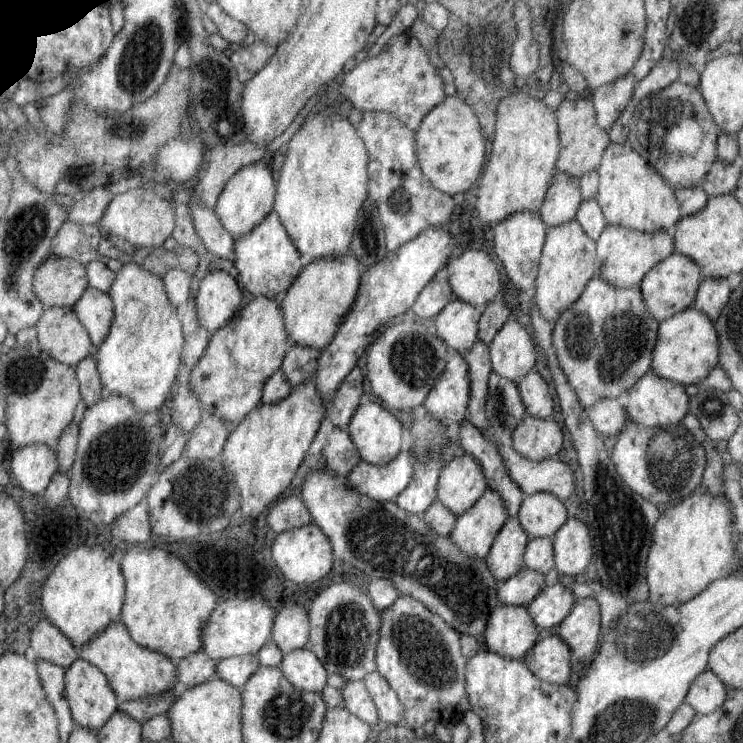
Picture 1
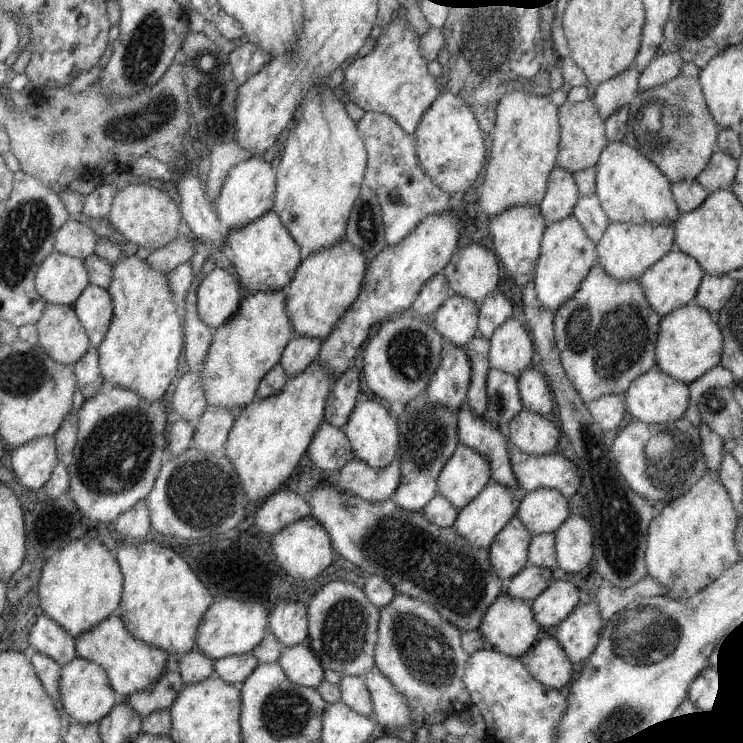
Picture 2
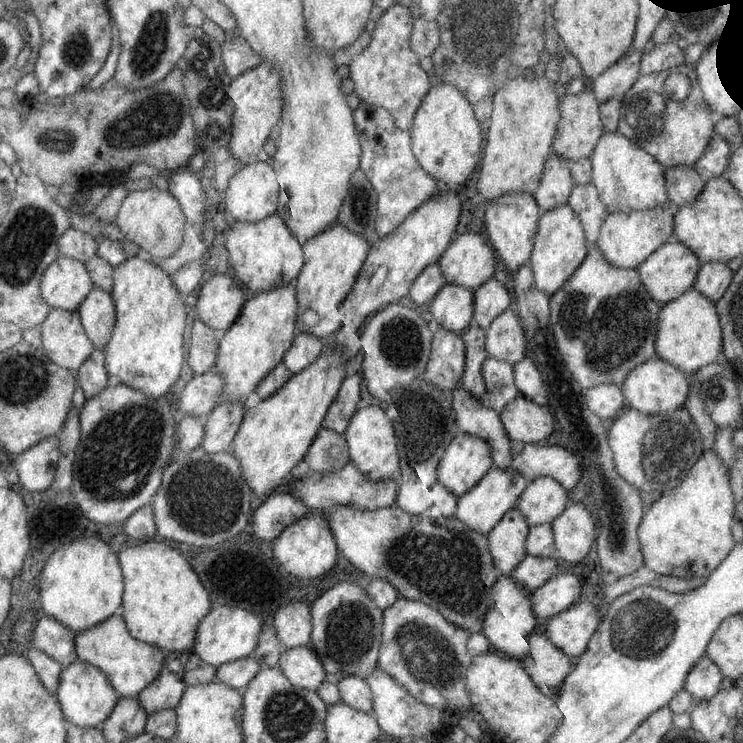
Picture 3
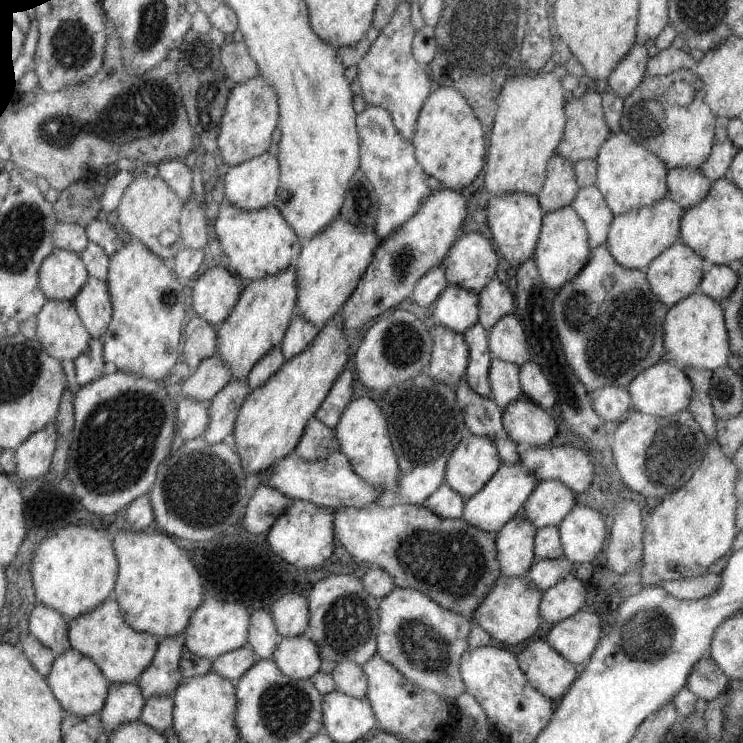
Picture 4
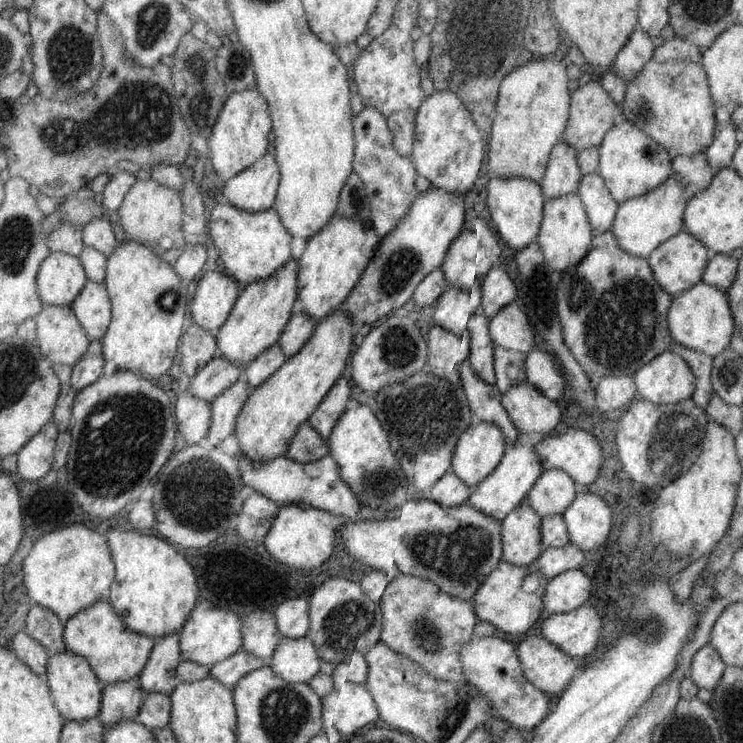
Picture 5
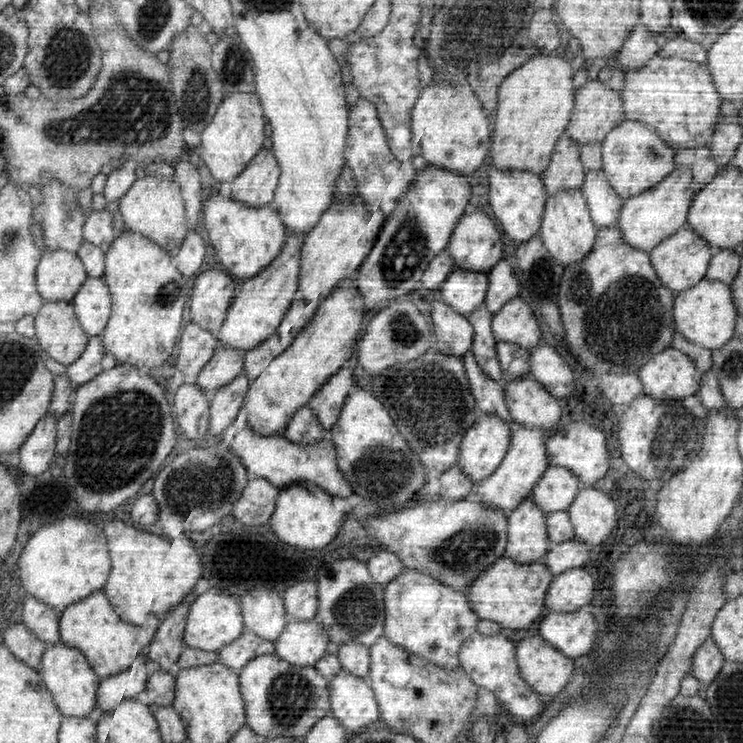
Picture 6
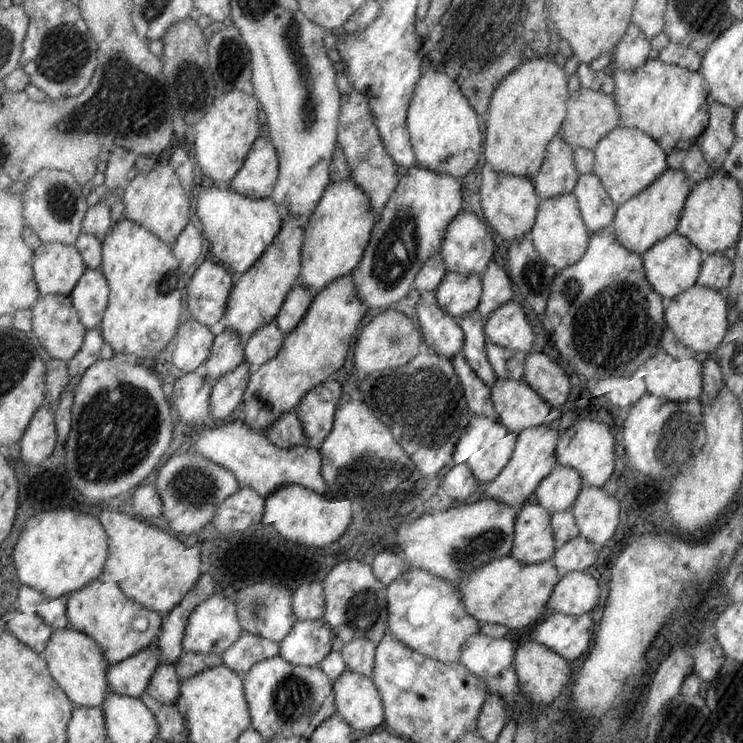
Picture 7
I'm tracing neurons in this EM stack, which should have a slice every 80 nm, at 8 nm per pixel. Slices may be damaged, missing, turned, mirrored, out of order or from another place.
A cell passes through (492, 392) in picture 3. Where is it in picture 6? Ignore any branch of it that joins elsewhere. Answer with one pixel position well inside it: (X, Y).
(514, 360)

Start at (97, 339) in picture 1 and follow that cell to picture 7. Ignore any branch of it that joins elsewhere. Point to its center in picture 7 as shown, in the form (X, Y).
(90, 296)

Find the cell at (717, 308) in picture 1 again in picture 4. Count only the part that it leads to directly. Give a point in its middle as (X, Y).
(717, 283)

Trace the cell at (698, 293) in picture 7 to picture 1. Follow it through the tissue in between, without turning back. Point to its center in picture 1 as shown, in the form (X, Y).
(686, 350)

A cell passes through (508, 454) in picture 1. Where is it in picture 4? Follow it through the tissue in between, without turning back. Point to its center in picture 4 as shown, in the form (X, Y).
(573, 467)

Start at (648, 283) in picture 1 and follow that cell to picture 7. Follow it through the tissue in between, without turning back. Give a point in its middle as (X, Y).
(672, 265)

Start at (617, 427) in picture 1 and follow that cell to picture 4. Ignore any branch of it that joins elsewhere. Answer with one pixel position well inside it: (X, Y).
(609, 403)

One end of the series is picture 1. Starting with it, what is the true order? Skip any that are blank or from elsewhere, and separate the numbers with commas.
1, 2, 3, 4, 5, 6, 7

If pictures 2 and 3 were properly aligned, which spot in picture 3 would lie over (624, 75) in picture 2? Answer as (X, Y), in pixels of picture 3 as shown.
(620, 69)

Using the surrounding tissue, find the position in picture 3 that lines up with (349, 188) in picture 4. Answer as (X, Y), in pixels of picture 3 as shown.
(345, 182)

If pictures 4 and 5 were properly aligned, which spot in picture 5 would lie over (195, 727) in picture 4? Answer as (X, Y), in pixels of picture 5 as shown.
(193, 734)

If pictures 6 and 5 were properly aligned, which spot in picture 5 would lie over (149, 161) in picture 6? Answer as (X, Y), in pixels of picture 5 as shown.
(150, 161)

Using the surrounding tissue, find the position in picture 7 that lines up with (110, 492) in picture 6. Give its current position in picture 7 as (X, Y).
(107, 487)

